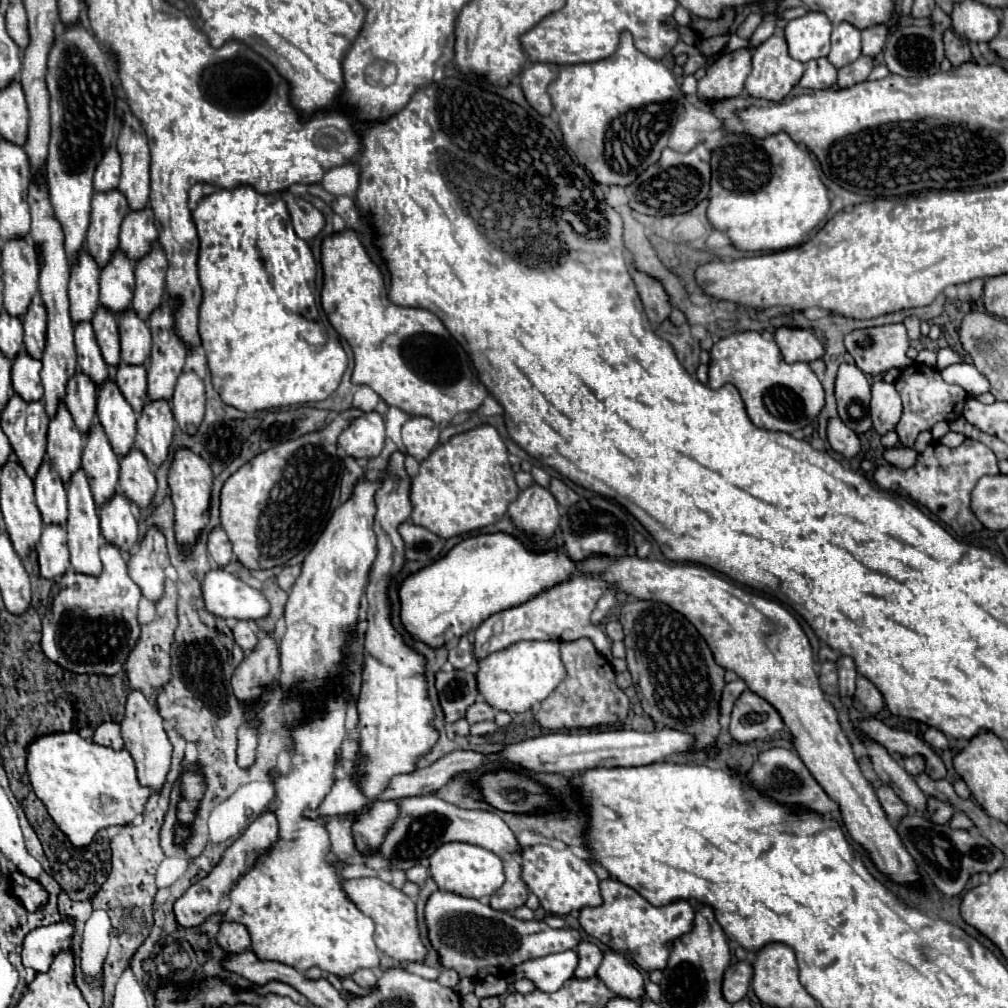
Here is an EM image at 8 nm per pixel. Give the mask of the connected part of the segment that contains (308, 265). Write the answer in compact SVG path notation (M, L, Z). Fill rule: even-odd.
M237 187L237 189L219 189L213 195L207 195L199 201L197 209L193 211L193 223L199 233L199 281L203 287L203 303L201 303L201 313L199 313L199 335L201 343L207 355L207 363L211 369L211 379L215 391L221 395L225 405L231 405L239 411L245 413L255 413L263 409L273 409L273 407L287 407L287 405L297 405L297 403L313 403L313 401L323 401L327 399L341 383L341 377L347 369L347 355L341 347L339 341L331 339L325 335L325 327L319 319L319 311L315 305L315 295L313 295L313 281L315 281L315 259L309 249L309 245L299 239L293 231L293 223L287 211L287 205L279 195L261 195L253 187Z

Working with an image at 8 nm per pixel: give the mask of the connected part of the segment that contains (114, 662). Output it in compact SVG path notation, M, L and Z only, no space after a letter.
M105 543L101 547L103 573L99 577L69 573L57 583L57 593L51 603L53 631L45 631L41 649L53 663L77 675L115 675L123 669L127 655L139 639L137 603L139 587L127 573L127 559L121 549Z

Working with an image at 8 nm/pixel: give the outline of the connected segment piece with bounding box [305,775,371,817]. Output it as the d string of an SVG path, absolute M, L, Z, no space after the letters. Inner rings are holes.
M345 777L345 779L337 779L331 793L323 799L323 803L319 805L319 809L315 811L307 811L307 817L331 817L337 813L357 813L361 809L365 809L371 801L361 793L359 785L355 783L355 777Z

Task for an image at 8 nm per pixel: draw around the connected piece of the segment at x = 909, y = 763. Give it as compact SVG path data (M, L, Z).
M911 755L903 761L903 765L905 765L905 771L915 777L925 769L925 759L923 759L923 755Z

